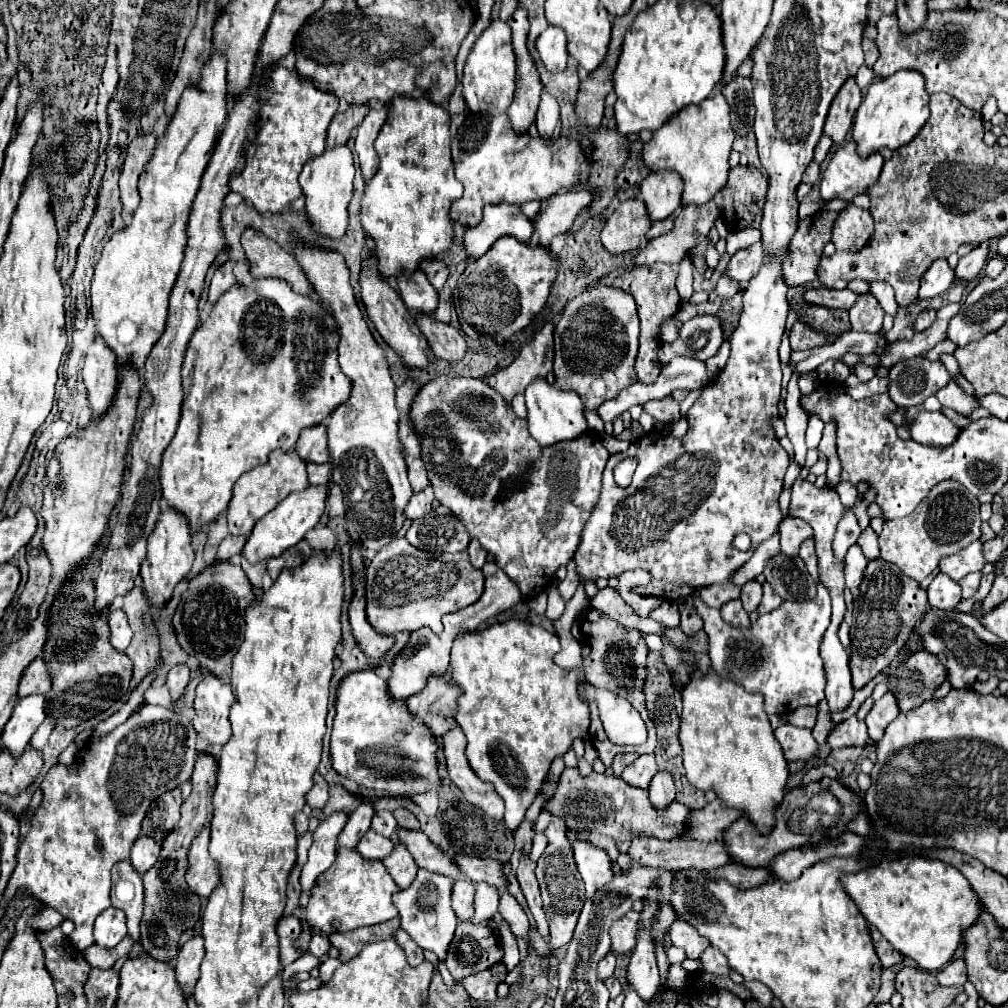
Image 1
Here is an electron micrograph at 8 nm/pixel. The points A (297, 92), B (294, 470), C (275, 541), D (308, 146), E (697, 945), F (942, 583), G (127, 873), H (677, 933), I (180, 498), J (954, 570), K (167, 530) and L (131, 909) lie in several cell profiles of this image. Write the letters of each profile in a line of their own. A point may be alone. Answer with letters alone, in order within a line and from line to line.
A D
B
C
E H
F
G L
I
J
K

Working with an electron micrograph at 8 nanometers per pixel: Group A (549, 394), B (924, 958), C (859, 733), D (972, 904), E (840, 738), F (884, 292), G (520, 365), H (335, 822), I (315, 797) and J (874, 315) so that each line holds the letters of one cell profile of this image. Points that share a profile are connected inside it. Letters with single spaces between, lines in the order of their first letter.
A
B D
C E
F
G
H
I
J

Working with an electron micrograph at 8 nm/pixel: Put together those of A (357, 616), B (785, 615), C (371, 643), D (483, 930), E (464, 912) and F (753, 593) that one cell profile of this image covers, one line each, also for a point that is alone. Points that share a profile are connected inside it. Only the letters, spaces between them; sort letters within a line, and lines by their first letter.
A C
B
D
E
F

